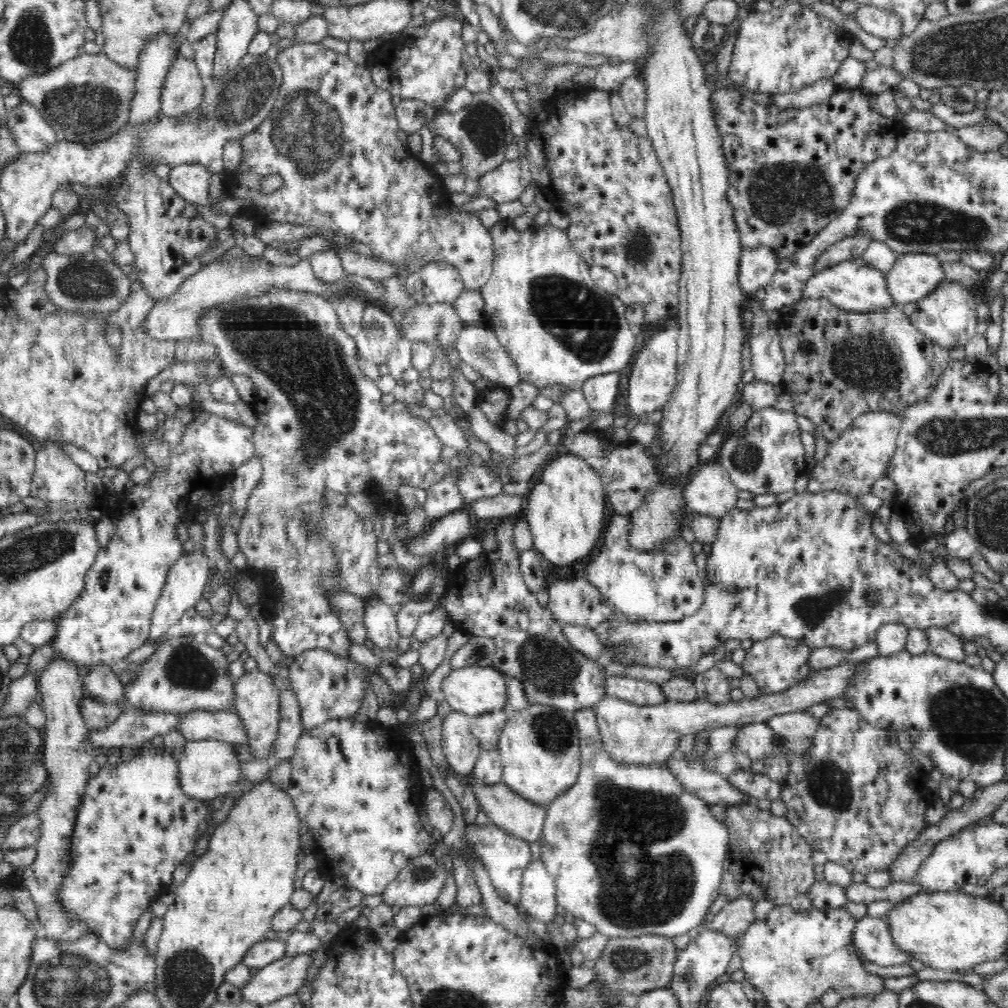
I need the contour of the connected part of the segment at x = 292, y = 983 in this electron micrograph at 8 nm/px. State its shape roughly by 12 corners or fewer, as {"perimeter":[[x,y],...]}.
{"perimeter":[[311,953],[285,956],[258,969],[240,988],[262,1006],[296,993]]}

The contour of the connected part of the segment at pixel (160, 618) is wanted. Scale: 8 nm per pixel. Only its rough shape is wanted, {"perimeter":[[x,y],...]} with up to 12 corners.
{"perimeter":[[183,553],[166,574],[151,618],[164,636],[203,598],[211,566]]}

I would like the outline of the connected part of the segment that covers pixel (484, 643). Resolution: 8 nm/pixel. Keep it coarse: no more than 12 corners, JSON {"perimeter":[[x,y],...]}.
{"perimeter":[[469,635],[451,658],[451,670],[492,667],[496,643]]}

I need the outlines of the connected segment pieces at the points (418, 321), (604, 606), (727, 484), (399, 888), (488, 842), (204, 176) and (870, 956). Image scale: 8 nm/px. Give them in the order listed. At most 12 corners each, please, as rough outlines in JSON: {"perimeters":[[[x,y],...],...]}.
{"perimeters":[[[445,302],[403,312],[401,338],[454,347],[465,322]],[[585,577],[550,586],[547,609],[561,624],[596,628],[613,616]],[[719,462],[702,466],[685,487],[694,514],[720,519],[739,489]],[[431,852],[384,888],[388,905],[434,904],[448,870]],[[492,822],[465,838],[502,900],[521,897],[529,842]],[[196,163],[173,166],[171,187],[188,203],[221,207],[210,201],[210,172]],[[886,917],[857,919],[857,956],[881,967],[914,958],[894,945]]]}

